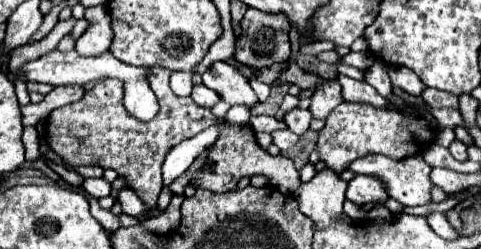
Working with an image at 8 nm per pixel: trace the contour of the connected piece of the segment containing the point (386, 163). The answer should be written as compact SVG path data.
M367 154L351 162L349 170L353 170L355 174L371 174L381 178L387 186L389 196L399 200L403 206L419 206L431 200L431 166L427 166L421 156L393 160L381 154Z

